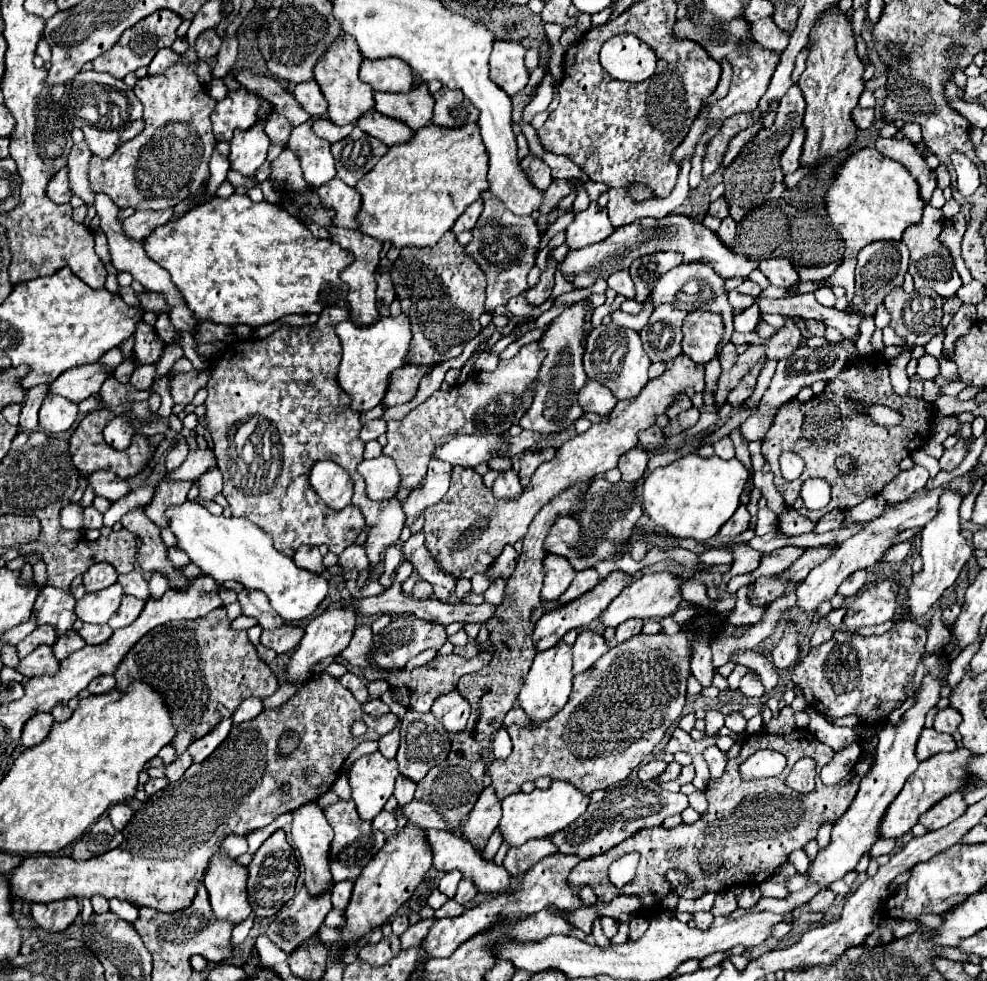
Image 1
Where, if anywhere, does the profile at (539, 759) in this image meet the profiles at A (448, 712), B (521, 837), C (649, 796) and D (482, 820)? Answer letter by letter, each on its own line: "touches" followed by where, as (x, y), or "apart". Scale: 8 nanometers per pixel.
A: apart
B: touches (573, 784)
C: touches (614, 785)
D: touches (495, 791)

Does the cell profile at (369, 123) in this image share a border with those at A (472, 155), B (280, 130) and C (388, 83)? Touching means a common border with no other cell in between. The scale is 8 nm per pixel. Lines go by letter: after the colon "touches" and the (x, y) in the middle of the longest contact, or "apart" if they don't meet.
A: touches (402, 142)
B: apart
C: apart

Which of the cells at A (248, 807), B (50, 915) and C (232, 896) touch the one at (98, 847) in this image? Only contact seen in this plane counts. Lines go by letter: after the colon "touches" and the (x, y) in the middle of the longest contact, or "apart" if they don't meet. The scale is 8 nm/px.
A: touches (100, 854)
B: apart
C: apart

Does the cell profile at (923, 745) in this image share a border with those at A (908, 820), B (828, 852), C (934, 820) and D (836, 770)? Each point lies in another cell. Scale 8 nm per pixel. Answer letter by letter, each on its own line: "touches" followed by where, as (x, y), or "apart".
A: touches (937, 753)
B: touches (915, 746)
C: apart
D: apart

